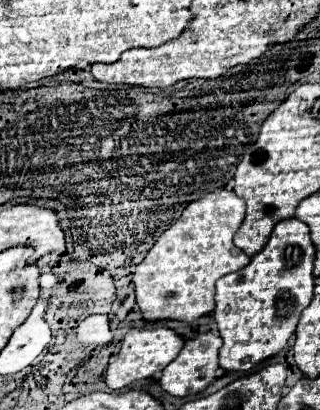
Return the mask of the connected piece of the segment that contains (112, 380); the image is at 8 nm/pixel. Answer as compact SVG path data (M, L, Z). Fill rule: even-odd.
M166 327L130 329L122 341L120 353L116 357L112 357L112 363L104 371L104 381L112 391L120 391L120 389L128 387L132 381L148 379L154 373L160 373L168 363L172 363L178 357L182 345L184 345L182 337L178 337L172 329L166 329Z

